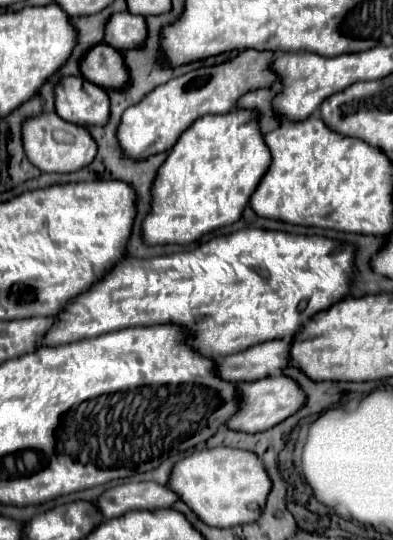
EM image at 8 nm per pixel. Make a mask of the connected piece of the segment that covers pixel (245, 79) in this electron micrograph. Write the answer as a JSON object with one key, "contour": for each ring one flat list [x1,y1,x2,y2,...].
{"contour":[[243,50,231,62,219,66,203,66,191,70,179,78,169,80,157,90,149,92,139,104,125,110,117,128,117,142,121,152,133,160,145,160,153,154,161,154,173,148,183,130,187,130,197,118,205,114,227,114,235,108,235,102,243,92,253,88,269,88,277,82,277,76,267,70,273,52]]}

